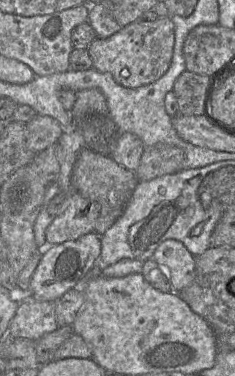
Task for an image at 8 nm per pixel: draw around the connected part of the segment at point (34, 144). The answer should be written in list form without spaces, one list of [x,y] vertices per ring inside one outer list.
[[[36,114],[26,125],[27,147],[35,154],[57,144],[66,130],[55,118],[39,114]]]

